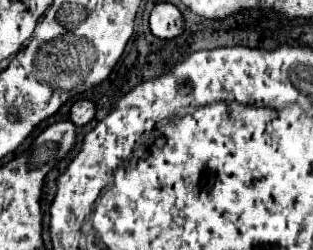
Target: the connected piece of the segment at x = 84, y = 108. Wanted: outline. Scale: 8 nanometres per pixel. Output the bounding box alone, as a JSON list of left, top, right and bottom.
[70,100,96,126]

